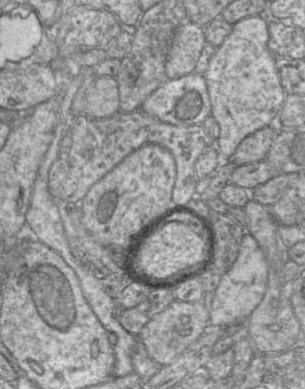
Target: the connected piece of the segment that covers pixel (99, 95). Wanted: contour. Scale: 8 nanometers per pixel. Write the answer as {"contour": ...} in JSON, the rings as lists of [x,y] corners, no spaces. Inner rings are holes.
{"contour":[[[98,76],[83,103],[83,114],[90,118],[110,118],[120,111],[118,82],[112,76]]]}

